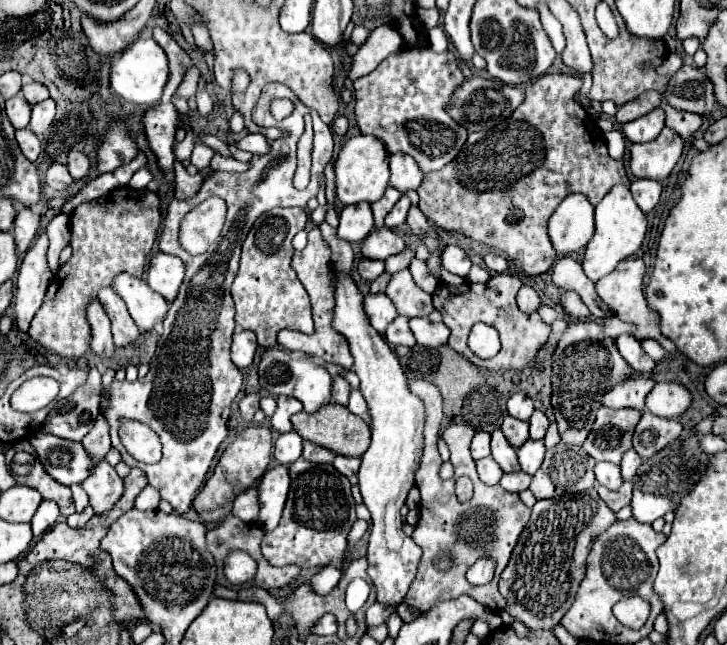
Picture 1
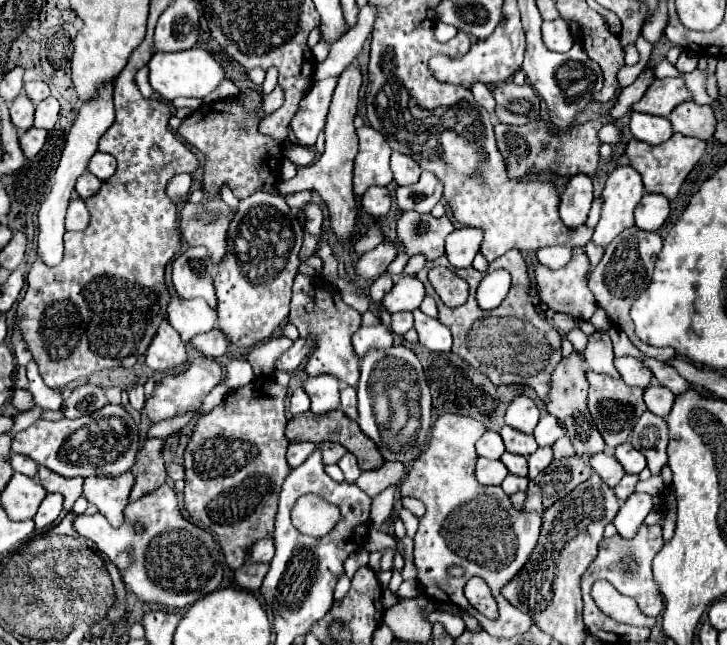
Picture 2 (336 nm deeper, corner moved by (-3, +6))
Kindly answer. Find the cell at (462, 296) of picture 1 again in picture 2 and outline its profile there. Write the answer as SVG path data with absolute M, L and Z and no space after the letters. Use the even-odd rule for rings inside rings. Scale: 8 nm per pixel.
M509 250L505 256L493 260L487 268L487 272L493 272L497 268L507 268L511 272L511 288L505 298L505 302L499 304L495 310L481 310L475 302L475 288L479 282L487 276L487 272L477 272L473 266L469 268L451 268L457 276L467 280L469 284L469 298L463 306L449 308L441 302L437 292L429 286L425 279L428 279L428 272L431 266L447 266L447 258L441 256L433 262L427 262L419 274L417 280L425 284L425 290L429 296L435 298L439 308L439 320L441 324L449 326L453 334L453 354L461 356L465 362L469 362L475 370L485 374L493 384L523 384L531 386L537 396L543 402L549 402L549 380L553 374L553 368L561 362L561 334L549 324L549 320L531 304L529 286L531 278L527 272L527 264L519 250Z

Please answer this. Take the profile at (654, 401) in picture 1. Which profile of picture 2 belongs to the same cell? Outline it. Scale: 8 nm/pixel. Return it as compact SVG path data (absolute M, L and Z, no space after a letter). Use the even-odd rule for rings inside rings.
M649 386L645 390L645 404L647 404L649 412L653 412L661 418L667 418L667 414L671 412L673 400L675 400L675 394L663 386Z

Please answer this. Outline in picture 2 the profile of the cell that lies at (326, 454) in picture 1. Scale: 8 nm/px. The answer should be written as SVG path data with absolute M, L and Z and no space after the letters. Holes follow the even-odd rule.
M323 442L321 448L323 448L323 462L325 462L325 464L337 464L337 462L343 458L343 454L347 452L347 450L345 450L341 444L337 444L337 442Z

